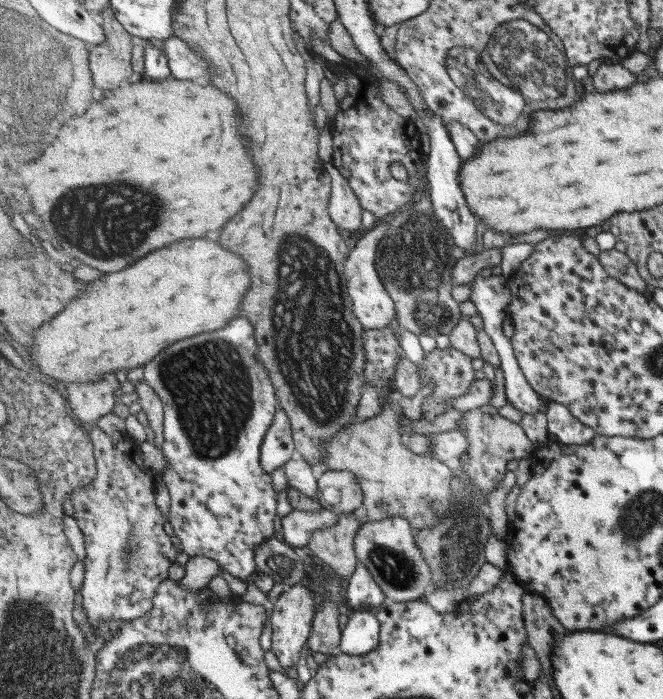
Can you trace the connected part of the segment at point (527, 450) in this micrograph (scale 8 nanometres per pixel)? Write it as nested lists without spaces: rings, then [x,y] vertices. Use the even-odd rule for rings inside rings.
[[[488,404],[466,412],[457,429],[465,432],[469,441],[471,441],[469,451],[458,457],[459,468],[463,469],[467,476],[473,480],[473,483],[481,488],[485,500],[487,500],[487,496],[492,489],[497,488],[498,485],[501,486],[509,461],[529,458],[536,449],[535,443],[529,438],[521,423],[513,422],[501,416],[497,408]]]

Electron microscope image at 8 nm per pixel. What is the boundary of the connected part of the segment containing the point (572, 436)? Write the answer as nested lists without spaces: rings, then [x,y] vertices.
[[[550,401],[544,411],[548,418],[549,432],[556,436],[557,441],[569,446],[592,444],[597,435],[595,429],[583,424],[564,404]]]

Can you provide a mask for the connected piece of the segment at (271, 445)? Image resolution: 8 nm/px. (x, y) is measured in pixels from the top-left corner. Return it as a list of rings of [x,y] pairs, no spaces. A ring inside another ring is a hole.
[[[279,406],[279,410],[269,428],[261,449],[261,464],[267,474],[273,474],[277,468],[283,467],[287,461],[297,456],[295,438],[291,418]]]

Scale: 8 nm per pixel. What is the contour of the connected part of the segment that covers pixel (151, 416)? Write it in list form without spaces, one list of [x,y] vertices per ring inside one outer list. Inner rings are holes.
[[[145,380],[135,383],[134,393],[137,394],[137,401],[146,416],[149,431],[153,433],[152,440],[157,448],[161,448],[165,430],[164,401],[161,400],[156,389]]]

